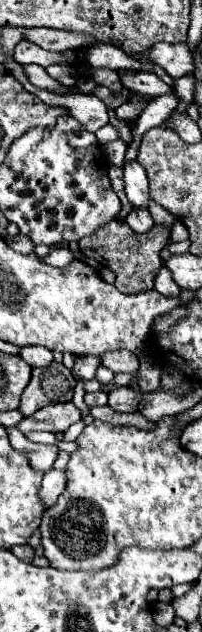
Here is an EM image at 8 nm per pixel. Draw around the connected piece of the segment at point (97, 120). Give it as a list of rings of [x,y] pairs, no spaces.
[[[34,90],[38,92],[38,96],[42,100],[46,100],[48,104],[62,104],[70,110],[70,114],[88,130],[88,132],[96,132],[98,128],[106,126],[108,120],[108,110],[106,104],[96,98],[96,96],[84,96],[84,94],[68,94],[68,96],[54,96],[48,94],[44,90]]]

